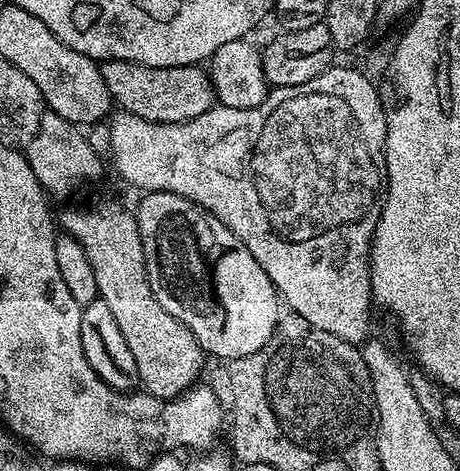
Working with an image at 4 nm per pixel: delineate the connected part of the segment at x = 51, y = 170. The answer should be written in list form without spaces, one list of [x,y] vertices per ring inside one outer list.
[[[51,112],[38,119],[36,136],[24,147],[24,153],[36,180],[51,199],[66,198],[102,174],[103,155],[95,152],[89,137],[77,125]]]

